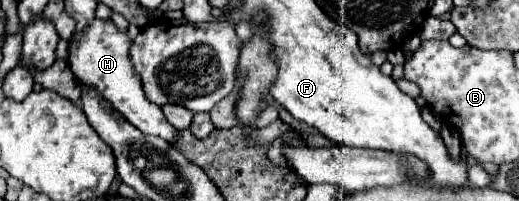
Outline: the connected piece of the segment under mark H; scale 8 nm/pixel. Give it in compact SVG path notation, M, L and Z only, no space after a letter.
M94 20L74 42L72 42L72 52L70 52L70 68L74 76L92 88L96 88L130 124L134 124L138 130L160 136L166 142L176 142L178 132L176 128L164 118L160 106L154 106L146 96L142 94L142 86L138 82L138 74L134 74L130 66L130 46L132 42L128 40L126 32L118 32L112 22L102 22Z

